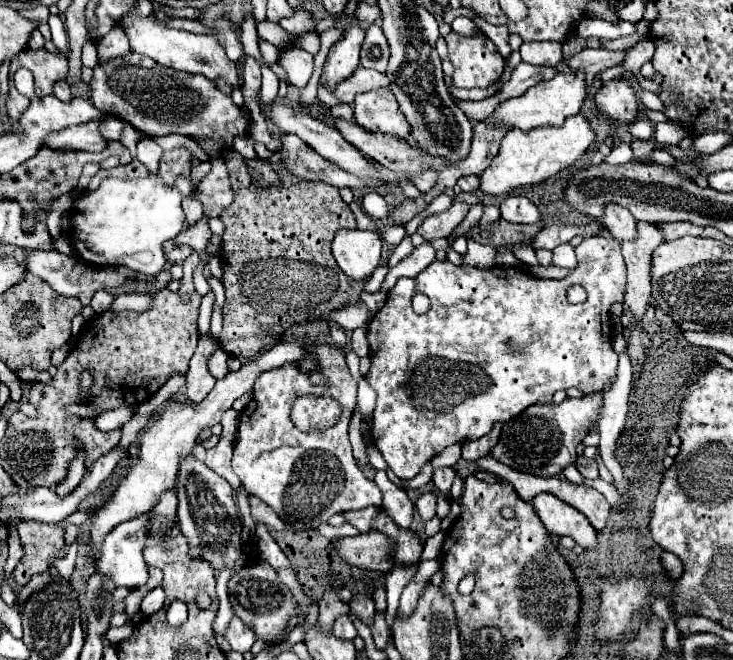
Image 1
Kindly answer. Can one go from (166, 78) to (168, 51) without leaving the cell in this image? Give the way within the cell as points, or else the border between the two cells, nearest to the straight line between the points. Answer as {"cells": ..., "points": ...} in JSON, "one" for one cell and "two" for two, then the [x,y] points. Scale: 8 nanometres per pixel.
{"cells":"two","points":[[131,52],[153,59],[164,67],[169,67],[176,71],[204,75],[206,79],[215,82]]}

